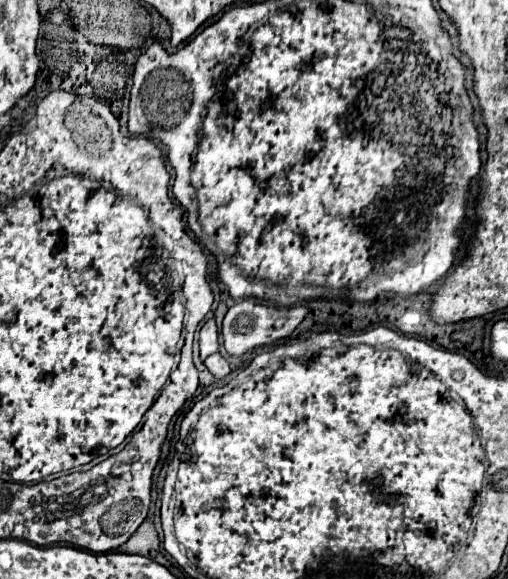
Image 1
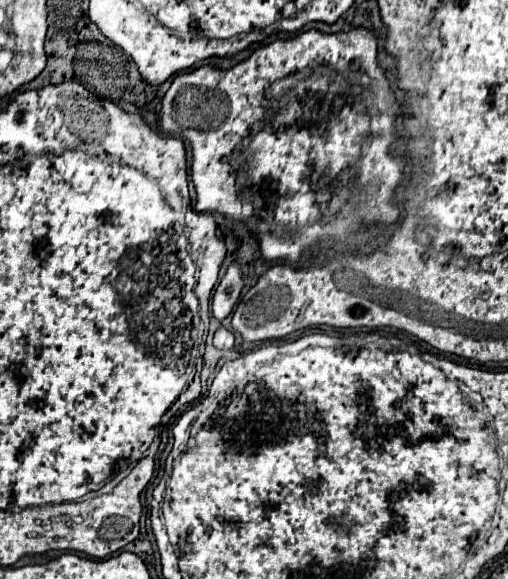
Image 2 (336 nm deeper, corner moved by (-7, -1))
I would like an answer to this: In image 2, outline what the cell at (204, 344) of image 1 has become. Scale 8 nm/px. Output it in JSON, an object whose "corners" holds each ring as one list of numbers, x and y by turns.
{"corners":[[231,264,223,276,223,280,219,282,215,294,213,294,213,302,211,302,211,312,213,316,221,322,225,320,233,306,237,304,239,300,239,294,241,294,241,288,243,288,243,278,241,278,241,270]]}

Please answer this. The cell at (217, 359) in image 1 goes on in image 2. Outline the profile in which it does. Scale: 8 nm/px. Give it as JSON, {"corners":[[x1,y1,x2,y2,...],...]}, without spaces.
{"corners":[[219,328,219,330,215,332,213,344,215,344,215,348,219,348,219,350,231,350,231,348,233,348,233,334,231,334,229,330,225,330,225,328]]}

